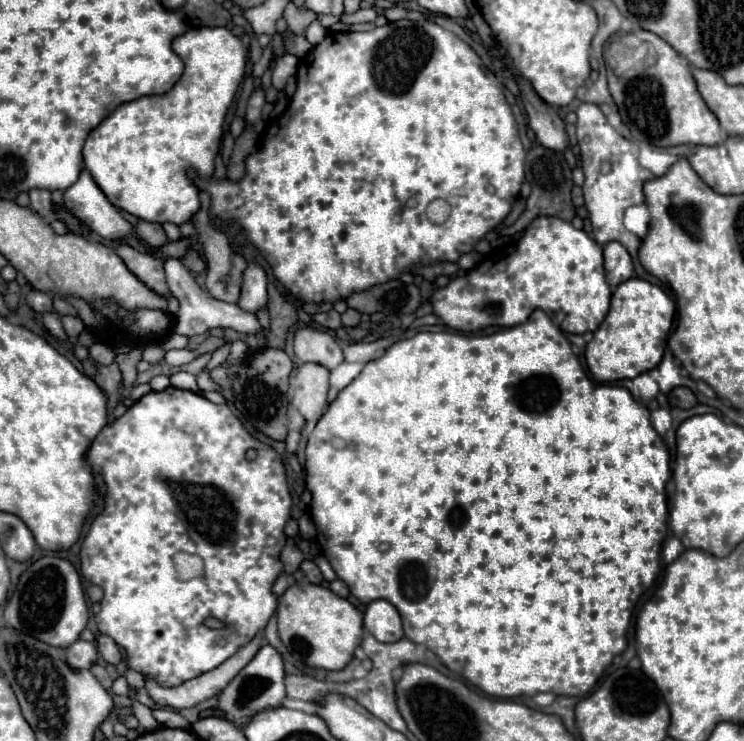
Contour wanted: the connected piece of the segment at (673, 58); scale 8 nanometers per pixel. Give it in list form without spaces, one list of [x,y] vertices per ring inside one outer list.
[[[638,30],[634,32],[640,40],[646,40],[656,50],[656,64],[638,78],[624,78],[624,76],[608,76],[610,80],[610,94],[618,106],[622,122],[630,128],[632,138],[638,142],[650,142],[654,146],[678,146],[678,144],[696,144],[696,146],[718,146],[726,140],[726,134],[720,130],[718,118],[710,112],[706,102],[702,100],[696,80],[692,76],[690,64],[672,50],[668,42],[660,36]]]

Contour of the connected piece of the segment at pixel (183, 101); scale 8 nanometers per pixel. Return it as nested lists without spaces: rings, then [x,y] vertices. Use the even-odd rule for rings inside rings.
[[[198,28],[178,36],[172,42],[172,50],[184,60],[186,68],[182,78],[166,94],[152,94],[126,102],[104,118],[86,138],[84,166],[116,208],[148,222],[172,222],[180,226],[200,208],[198,190],[192,186],[186,172],[190,168],[200,170],[200,178],[208,178],[214,172],[214,158],[218,154],[224,118],[244,78],[246,48],[228,28]]]

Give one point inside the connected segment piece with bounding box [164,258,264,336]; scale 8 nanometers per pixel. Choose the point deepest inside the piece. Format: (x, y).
(199, 312)

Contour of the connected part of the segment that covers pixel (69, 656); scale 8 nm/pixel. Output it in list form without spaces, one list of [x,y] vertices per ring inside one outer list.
[[[76,640],[72,646],[66,648],[66,662],[74,670],[82,670],[82,668],[94,666],[96,658],[98,658],[98,650],[96,650],[96,646],[92,642]]]

